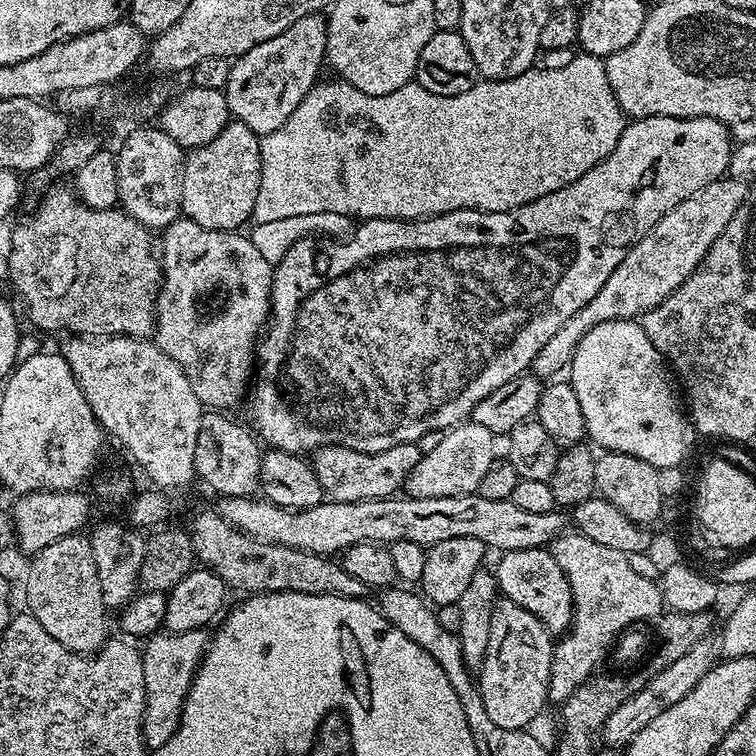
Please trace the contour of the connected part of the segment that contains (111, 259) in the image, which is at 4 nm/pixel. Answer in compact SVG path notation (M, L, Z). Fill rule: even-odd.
M56 184L52 186L37 203L38 207L32 216L26 217L18 223L10 238L8 250L8 274L15 290L22 296L28 314L34 325L42 330L54 332L66 330L73 335L98 336L133 336L136 339L149 337L155 331L156 298L160 291L163 272L160 269L159 257L156 255L154 238L151 231L137 222L131 215L120 208L94 208L80 200L75 191L68 185Z

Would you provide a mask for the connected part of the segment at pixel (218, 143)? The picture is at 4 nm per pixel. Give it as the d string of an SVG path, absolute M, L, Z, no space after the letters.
M229 122L222 134L214 138L214 142L206 142L185 155L184 169L180 171L180 210L183 219L198 222L198 226L206 226L206 230L235 232L243 229L243 224L252 220L254 202L258 202L258 186L261 182L260 137L254 134L254 130L250 130L250 126Z

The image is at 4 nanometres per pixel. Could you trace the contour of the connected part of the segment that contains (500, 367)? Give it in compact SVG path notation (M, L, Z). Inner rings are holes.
M642 116L629 119L627 123L621 127L618 146L614 146L614 150L610 150L598 166L586 170L578 182L570 182L570 186L562 186L562 190L554 194L542 194L542 198L534 198L534 202L526 202L514 210L473 212L471 208L463 208L443 212L441 216L428 216L425 220L366 220L357 223L351 235L344 239L317 238L313 235L293 242L279 264L275 265L270 319L258 344L258 367L250 392L251 427L255 435L265 445L268 443L268 446L283 452L312 454L329 444L340 444L350 450L378 454L382 450L390 450L390 446L414 444L427 432L443 433L455 428L469 419L474 406L486 398L486 394L498 390L498 386L516 376L525 375L531 369L538 350L542 350L546 341L553 334L558 334L560 327L574 318L574 314L578 314L578 310L582 310L582 306L586 306L586 302L590 302L602 286L606 286L606 278L618 270L618 262L626 258L631 248L656 225L658 218L662 218L662 214L670 214L678 202L686 202L694 190L702 190L702 186L708 184L708 176L719 180L728 171L734 141L728 135L728 128L714 118ZM291 332L292 349L288 352L288 335ZM287 368L289 377L282 377L276 384L276 372L284 372Z

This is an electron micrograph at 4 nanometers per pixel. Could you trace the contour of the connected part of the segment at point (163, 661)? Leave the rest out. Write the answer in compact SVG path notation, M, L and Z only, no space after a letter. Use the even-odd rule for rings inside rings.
M204 628L185 632L161 630L145 639L142 644L142 678L146 678L146 702L142 718L142 738L145 749L161 748L178 730L184 700L196 677L196 667L204 656L210 636Z

